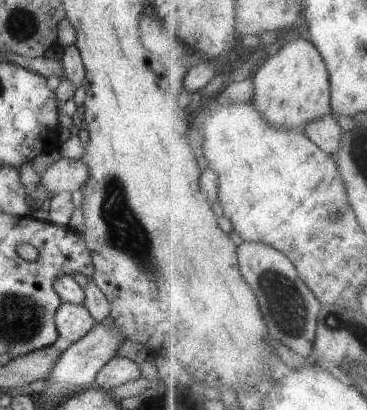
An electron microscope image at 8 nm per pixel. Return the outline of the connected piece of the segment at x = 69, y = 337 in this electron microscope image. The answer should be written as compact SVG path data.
M61 302L55 314L59 337L54 343L62 352L79 341L96 324L90 311L84 306Z

